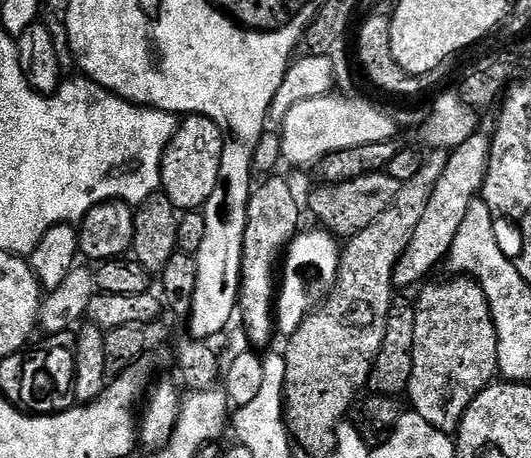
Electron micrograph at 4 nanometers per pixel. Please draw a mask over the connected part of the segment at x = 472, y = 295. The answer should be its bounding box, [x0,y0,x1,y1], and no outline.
[406,276,499,436]

